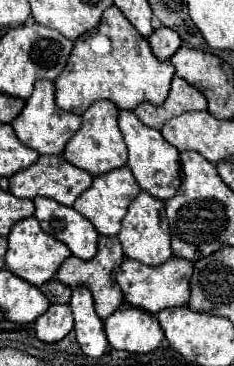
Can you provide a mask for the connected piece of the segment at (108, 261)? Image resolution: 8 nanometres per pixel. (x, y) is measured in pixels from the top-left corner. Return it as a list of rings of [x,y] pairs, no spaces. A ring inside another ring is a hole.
[[[100,237],[98,239],[98,253],[96,257],[84,261],[84,259],[78,259],[78,257],[68,257],[62,267],[58,269],[56,273],[56,279],[62,281],[64,285],[68,287],[78,287],[78,285],[84,285],[86,289],[90,289],[92,297],[94,297],[94,303],[96,303],[96,313],[100,319],[106,319],[110,317],[110,313],[114,313],[120,303],[122,303],[122,291],[118,287],[118,283],[114,281],[114,275],[118,271],[118,267],[122,265],[124,261],[124,253],[122,253],[122,245],[118,241],[118,237]]]

